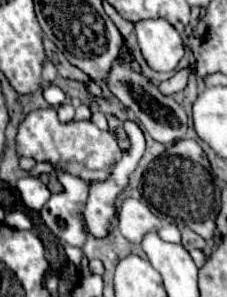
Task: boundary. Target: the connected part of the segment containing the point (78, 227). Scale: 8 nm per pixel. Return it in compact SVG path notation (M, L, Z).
M58 171L58 181L64 185L64 191L52 195L40 215L46 227L60 241L82 247L86 241L86 233L82 229L82 209L88 197L88 187L80 177L72 177L66 171Z

